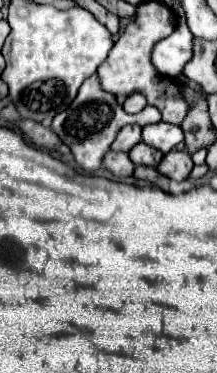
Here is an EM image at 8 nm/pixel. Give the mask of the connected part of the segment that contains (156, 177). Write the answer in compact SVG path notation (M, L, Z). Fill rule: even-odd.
M135 166L133 176L139 180L147 180L155 186L165 186L165 178L157 172L157 168L151 168L151 166Z

